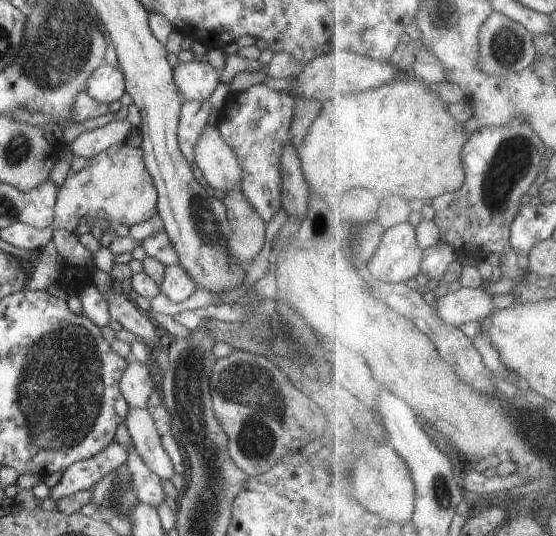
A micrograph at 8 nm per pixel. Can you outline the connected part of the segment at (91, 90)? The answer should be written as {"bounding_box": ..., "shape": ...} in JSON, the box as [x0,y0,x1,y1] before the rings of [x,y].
{"bounding_box":[85,62,126,105],"shape":[[[103,62],[88,78],[85,91],[92,100],[108,105],[122,98],[126,92],[125,82],[120,67]]]}

